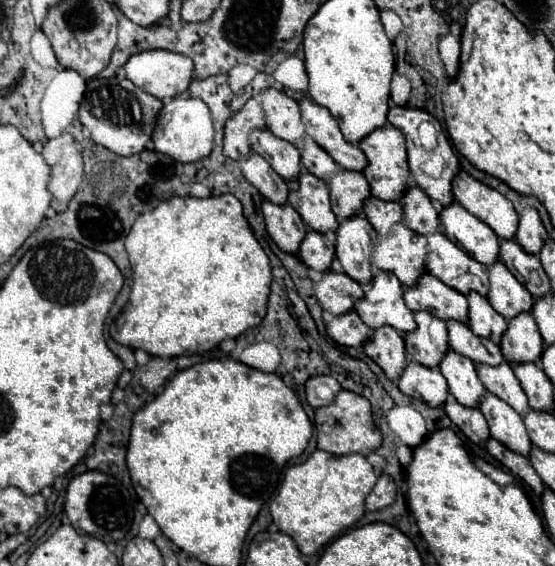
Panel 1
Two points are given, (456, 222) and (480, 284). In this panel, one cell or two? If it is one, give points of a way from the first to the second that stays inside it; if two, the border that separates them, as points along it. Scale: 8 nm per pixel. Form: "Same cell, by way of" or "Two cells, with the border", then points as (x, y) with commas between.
Two cells, with the border (441, 230), (445, 232), (446, 237), (452, 243), (458, 244), (476, 261), (487, 266)

